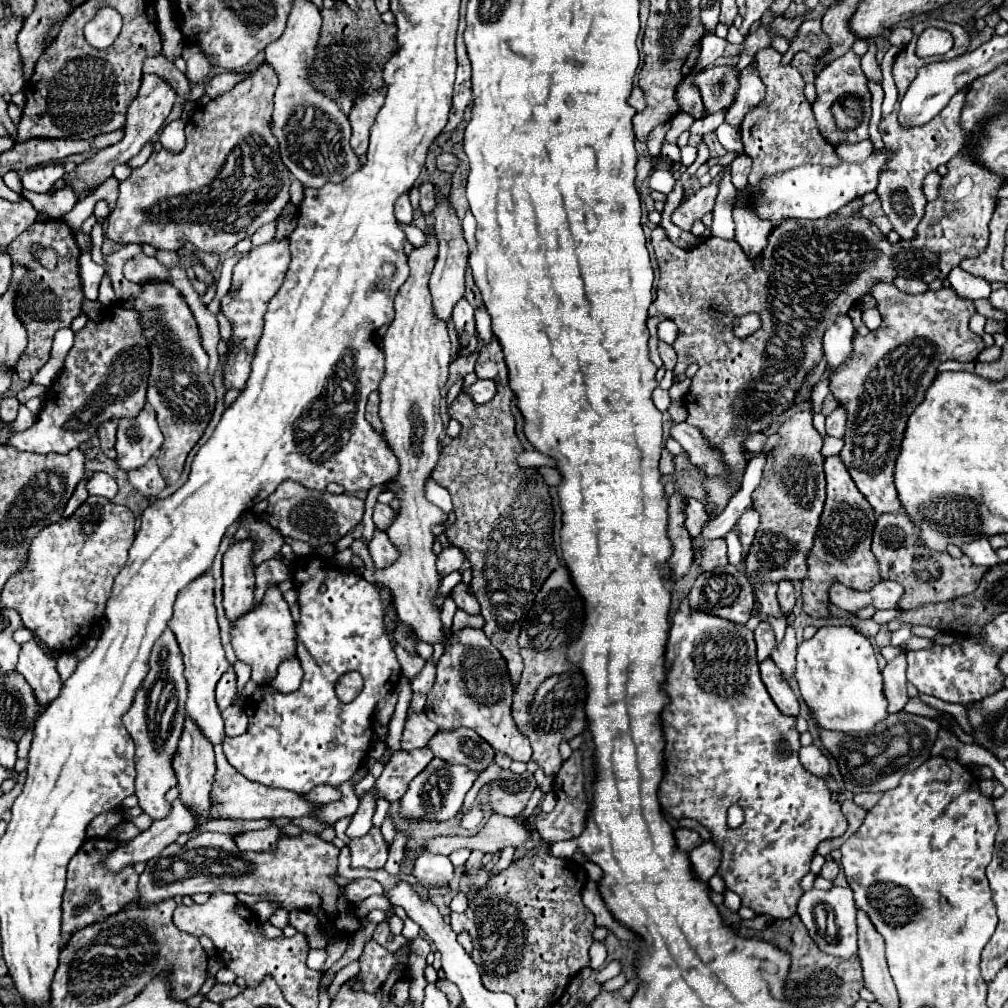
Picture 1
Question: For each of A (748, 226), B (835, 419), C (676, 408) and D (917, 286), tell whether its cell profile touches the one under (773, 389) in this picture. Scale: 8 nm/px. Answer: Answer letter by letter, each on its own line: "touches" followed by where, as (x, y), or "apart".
A: touches (760, 254)
B: apart
C: touches (686, 409)
D: touches (910, 278)

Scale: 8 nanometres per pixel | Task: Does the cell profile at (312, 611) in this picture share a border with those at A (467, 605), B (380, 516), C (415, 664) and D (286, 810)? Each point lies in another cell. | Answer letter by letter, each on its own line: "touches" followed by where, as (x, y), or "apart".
A: apart
B: apart
C: touches (397, 659)
D: touches (256, 782)

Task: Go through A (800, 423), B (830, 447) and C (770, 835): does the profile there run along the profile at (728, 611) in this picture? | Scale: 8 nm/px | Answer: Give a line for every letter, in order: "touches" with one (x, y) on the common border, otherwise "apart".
A: touches (744, 572)
B: apart
C: touches (712, 614)

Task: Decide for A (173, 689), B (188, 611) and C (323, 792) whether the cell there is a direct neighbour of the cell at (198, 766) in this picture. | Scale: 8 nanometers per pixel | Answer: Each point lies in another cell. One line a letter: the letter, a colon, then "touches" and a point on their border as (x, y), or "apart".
A: touches (176, 752)
B: touches (199, 730)
C: apart

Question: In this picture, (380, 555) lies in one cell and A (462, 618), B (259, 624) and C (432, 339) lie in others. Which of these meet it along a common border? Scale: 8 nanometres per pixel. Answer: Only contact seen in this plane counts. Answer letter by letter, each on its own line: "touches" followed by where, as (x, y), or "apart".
A: apart
B: apart
C: touches (397, 555)

